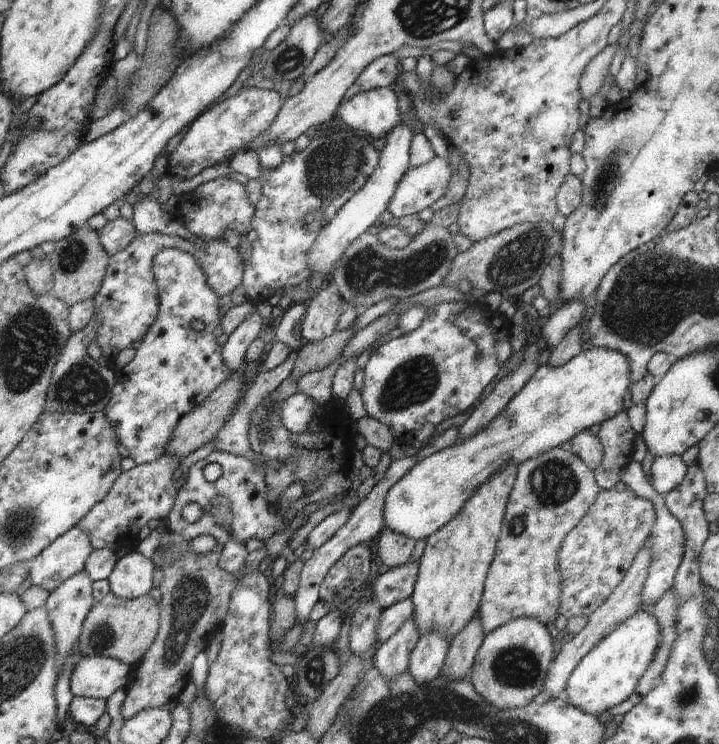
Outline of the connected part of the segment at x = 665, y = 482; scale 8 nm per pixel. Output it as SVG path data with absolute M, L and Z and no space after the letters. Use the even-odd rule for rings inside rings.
M679 456L656 457L649 480L659 493L665 495L684 480L687 470L688 467Z

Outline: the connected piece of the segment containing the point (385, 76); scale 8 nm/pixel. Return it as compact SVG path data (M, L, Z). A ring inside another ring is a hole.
M382 55L375 58L357 76L353 86L348 88L342 103L349 101L358 93L368 92L369 90L382 87L395 86L399 73L401 72L400 60L393 55Z

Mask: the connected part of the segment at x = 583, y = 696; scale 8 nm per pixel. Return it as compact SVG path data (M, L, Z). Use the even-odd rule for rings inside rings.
M639 610L580 660L568 679L563 697L572 706L595 717L618 706L635 691L637 682L655 657L660 642L661 627L657 617Z

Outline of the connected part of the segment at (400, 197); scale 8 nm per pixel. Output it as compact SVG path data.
M438 156L417 168L406 169L386 205L388 212L400 219L417 215L444 194L452 174L449 160Z

